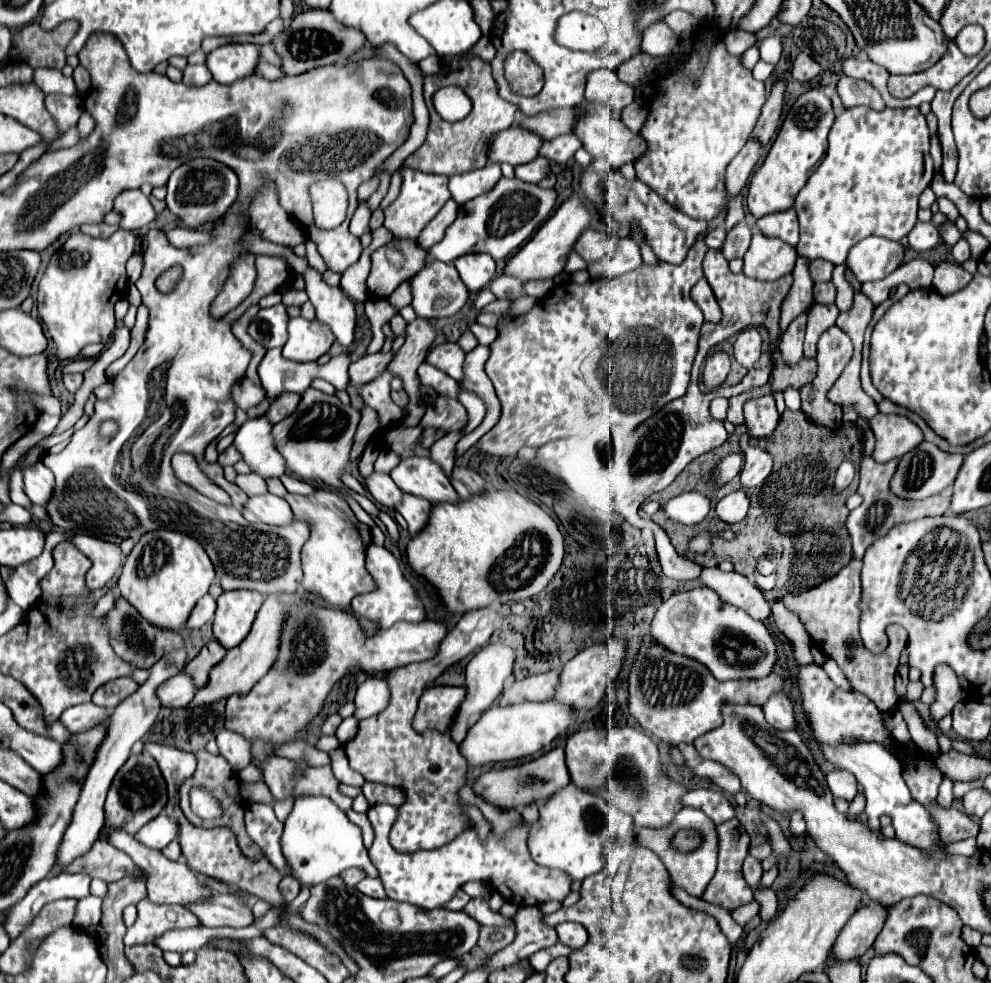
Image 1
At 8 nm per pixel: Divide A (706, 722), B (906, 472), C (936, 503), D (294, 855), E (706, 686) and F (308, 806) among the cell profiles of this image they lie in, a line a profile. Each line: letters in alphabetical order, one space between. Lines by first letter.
A E
B
C
D F

